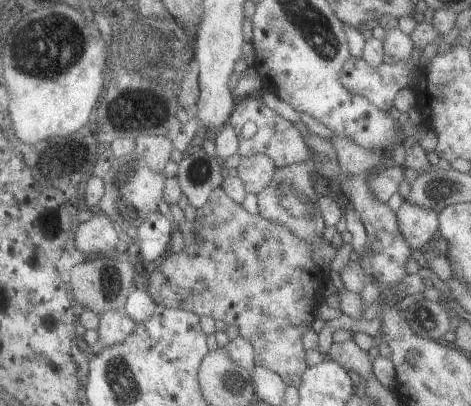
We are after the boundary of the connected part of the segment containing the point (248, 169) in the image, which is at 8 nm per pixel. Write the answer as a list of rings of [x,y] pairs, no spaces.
[[[253,154],[239,157],[236,176],[243,183],[245,193],[259,193],[271,183],[271,175],[277,167],[266,155]]]

